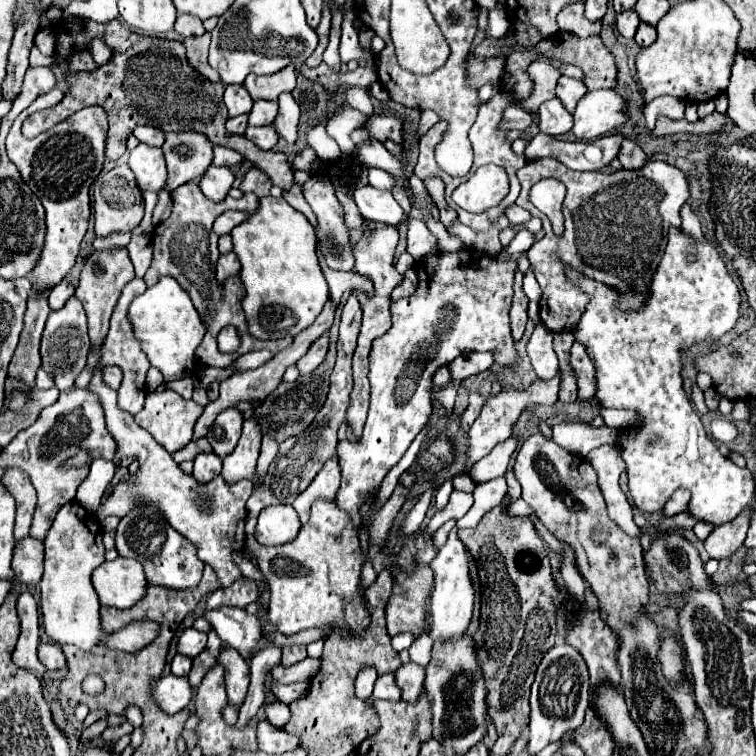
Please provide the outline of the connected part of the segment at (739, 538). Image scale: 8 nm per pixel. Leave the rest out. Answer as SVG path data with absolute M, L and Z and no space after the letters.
M747 507L733 521L727 521L727 523L713 529L713 533L703 541L709 557L713 557L713 559L731 557L743 545L753 511L755 511L753 507Z

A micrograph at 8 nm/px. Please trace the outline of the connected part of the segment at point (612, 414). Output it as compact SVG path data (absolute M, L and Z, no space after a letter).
M599 407L597 413L603 417L605 425L615 427L615 429L619 429L619 427L629 427L631 423L637 421L637 415L635 415L633 411L623 411L623 409L617 411L617 409L603 409L603 407Z

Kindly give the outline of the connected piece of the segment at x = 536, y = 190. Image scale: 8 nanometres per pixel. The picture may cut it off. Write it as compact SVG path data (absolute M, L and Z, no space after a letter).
M553 177L541 179L531 187L529 193L531 203L549 217L553 228L553 233L557 237L563 235L563 213L561 213L561 203L565 199L565 185Z

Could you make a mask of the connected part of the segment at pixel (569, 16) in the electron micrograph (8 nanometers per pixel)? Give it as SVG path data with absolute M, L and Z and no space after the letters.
M573 3L567 5L559 15L557 15L557 25L561 31L573 33L577 37L591 37L599 35L601 31L601 21L589 23L583 15L583 3Z

